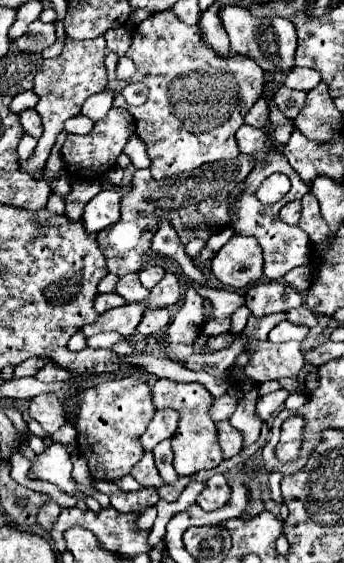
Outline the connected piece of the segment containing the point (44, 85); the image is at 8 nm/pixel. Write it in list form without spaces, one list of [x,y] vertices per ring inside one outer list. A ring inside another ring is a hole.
[[[67,38],[61,56],[45,60],[41,72],[35,76],[35,94],[39,96],[39,104],[35,110],[39,112],[45,132],[39,138],[39,144],[35,148],[35,154],[31,156],[31,162],[21,162],[21,170],[31,174],[39,174],[39,170],[45,168],[45,162],[49,158],[49,152],[57,140],[57,134],[63,130],[63,122],[77,116],[81,112],[83,102],[107,88],[107,68],[105,68],[105,56],[107,56],[105,38],[93,38],[93,40],[73,40]]]

